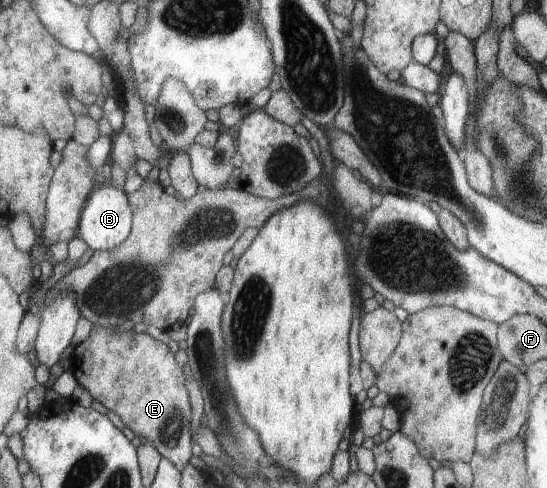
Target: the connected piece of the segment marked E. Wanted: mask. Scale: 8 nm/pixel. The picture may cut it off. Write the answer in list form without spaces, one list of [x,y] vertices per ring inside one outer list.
[[[94,325],[90,335],[75,346],[72,356],[74,375],[80,384],[91,394],[93,400],[101,402],[115,412],[123,423],[143,440],[151,441],[157,450],[181,468],[193,456],[192,400],[188,388],[184,366],[177,362],[175,353],[163,342],[146,333],[117,331],[103,325]]]

